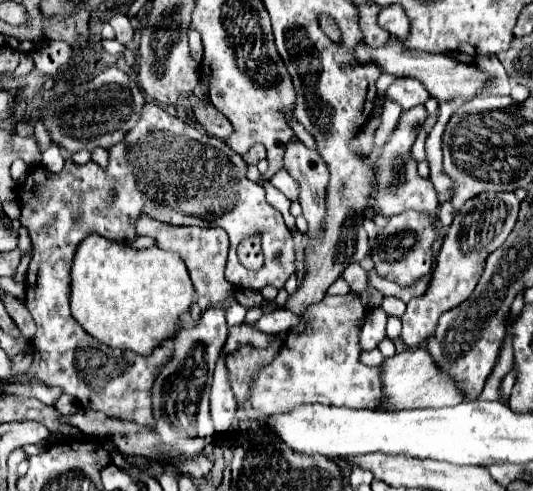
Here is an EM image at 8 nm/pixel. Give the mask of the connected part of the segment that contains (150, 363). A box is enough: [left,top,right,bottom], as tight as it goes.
[16,101,296,425]

